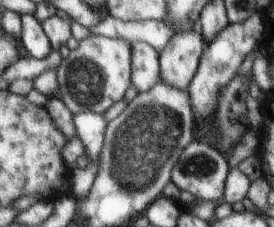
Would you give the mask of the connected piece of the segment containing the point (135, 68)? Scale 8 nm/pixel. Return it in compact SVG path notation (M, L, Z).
M146 42L131 43L131 85L147 92L161 81L159 51Z

